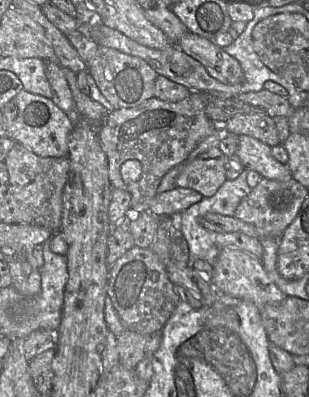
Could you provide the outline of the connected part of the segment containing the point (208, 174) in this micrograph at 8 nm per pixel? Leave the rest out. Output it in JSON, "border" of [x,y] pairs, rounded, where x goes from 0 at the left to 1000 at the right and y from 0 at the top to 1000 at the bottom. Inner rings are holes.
{"border":[[[686,370],[641,390],[570,446],[566,469],[621,476],[657,496],[689,494],[735,453],[731,393],[706,370]]]}

